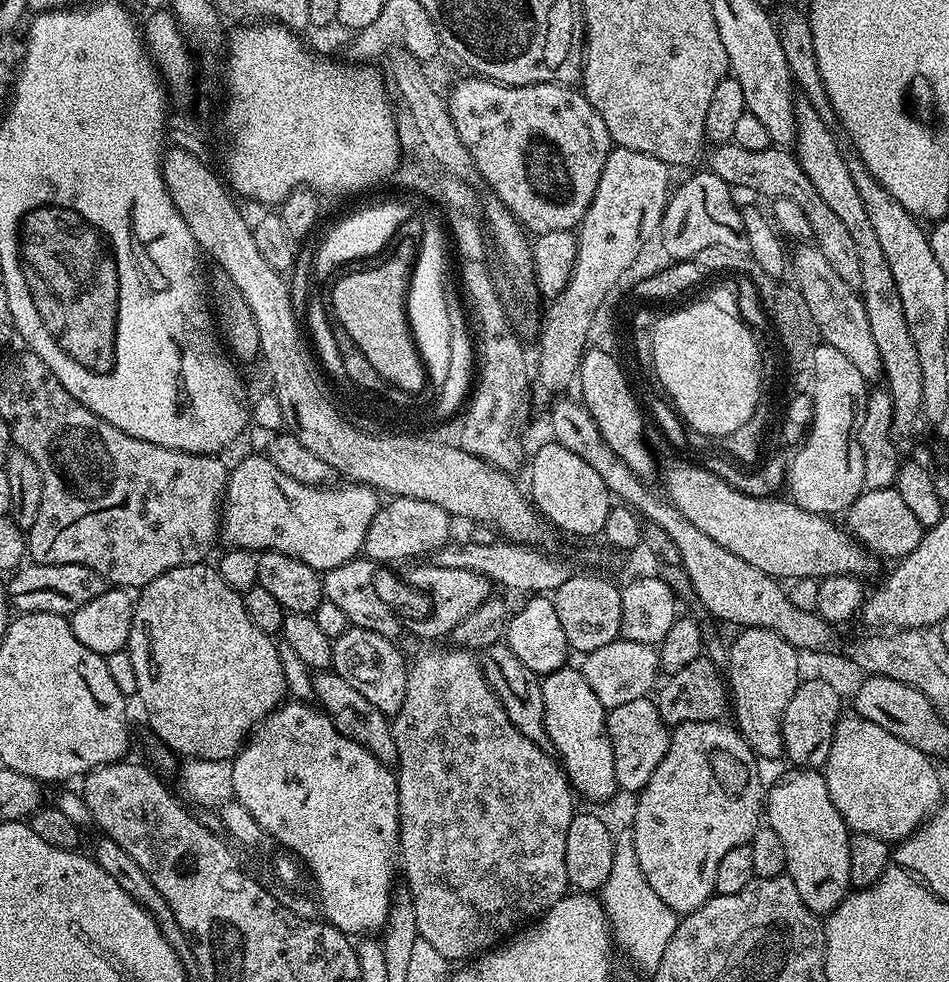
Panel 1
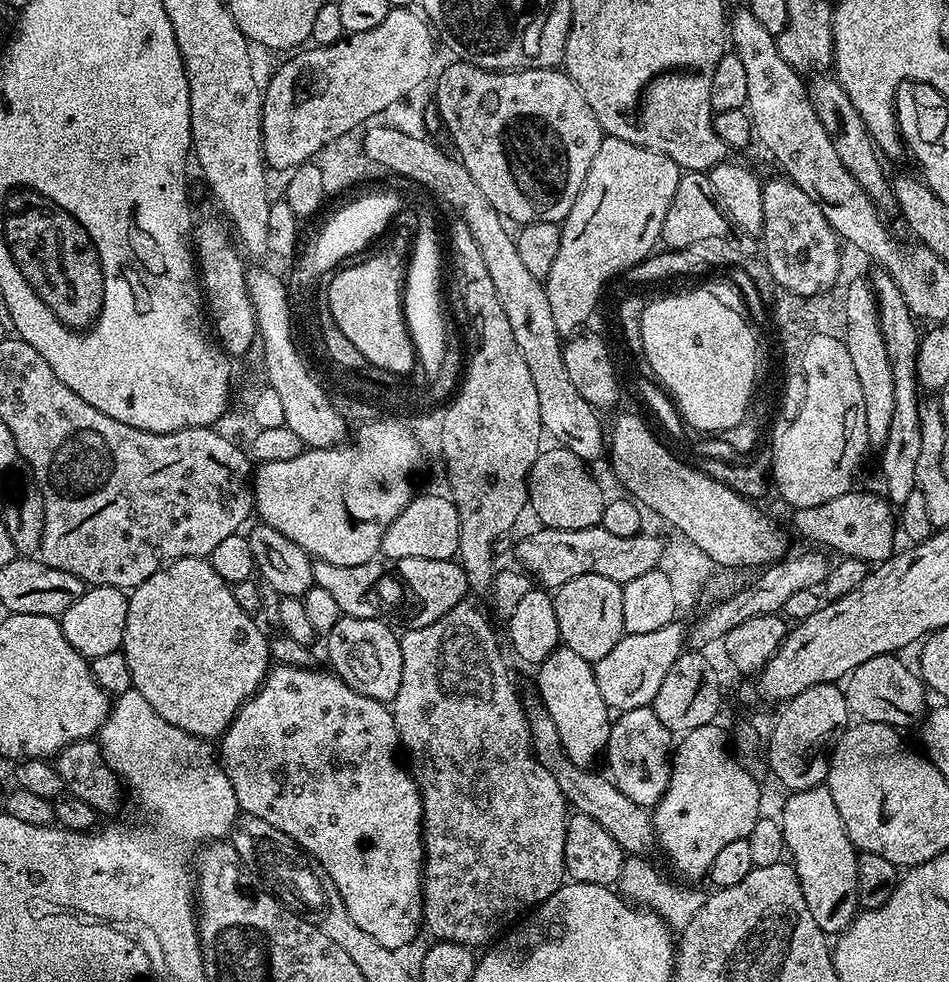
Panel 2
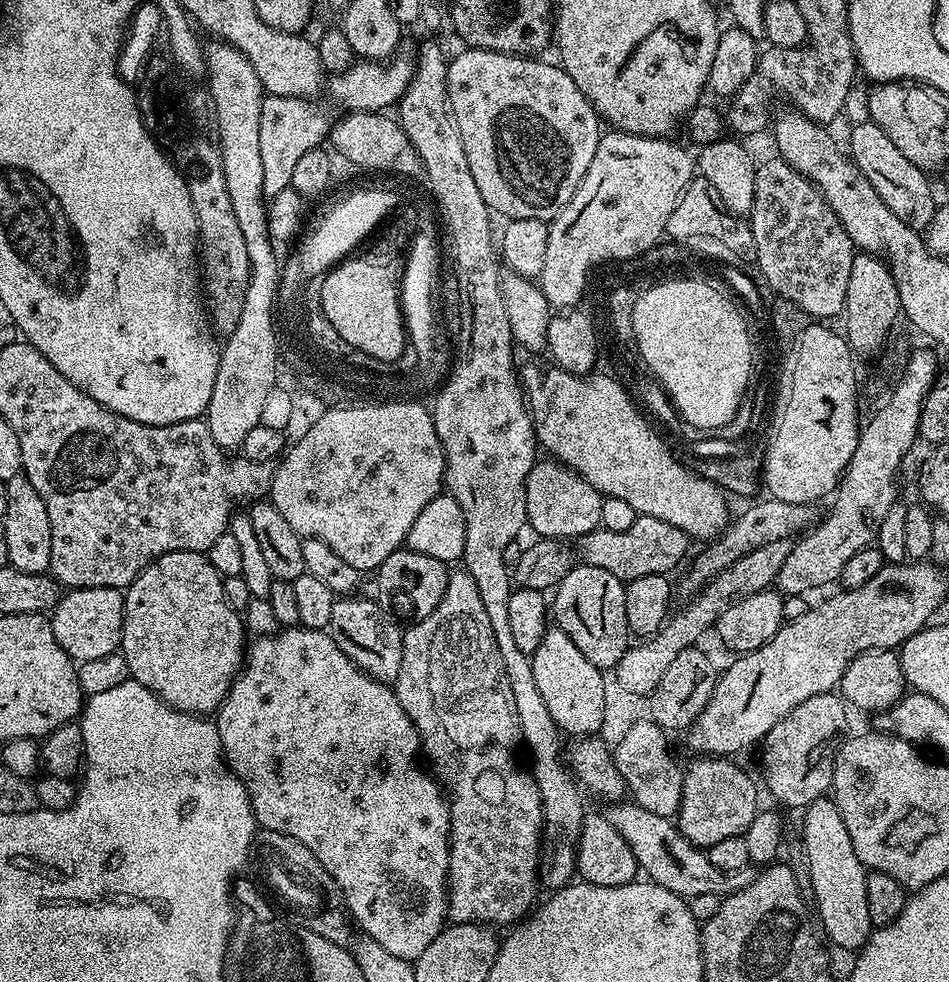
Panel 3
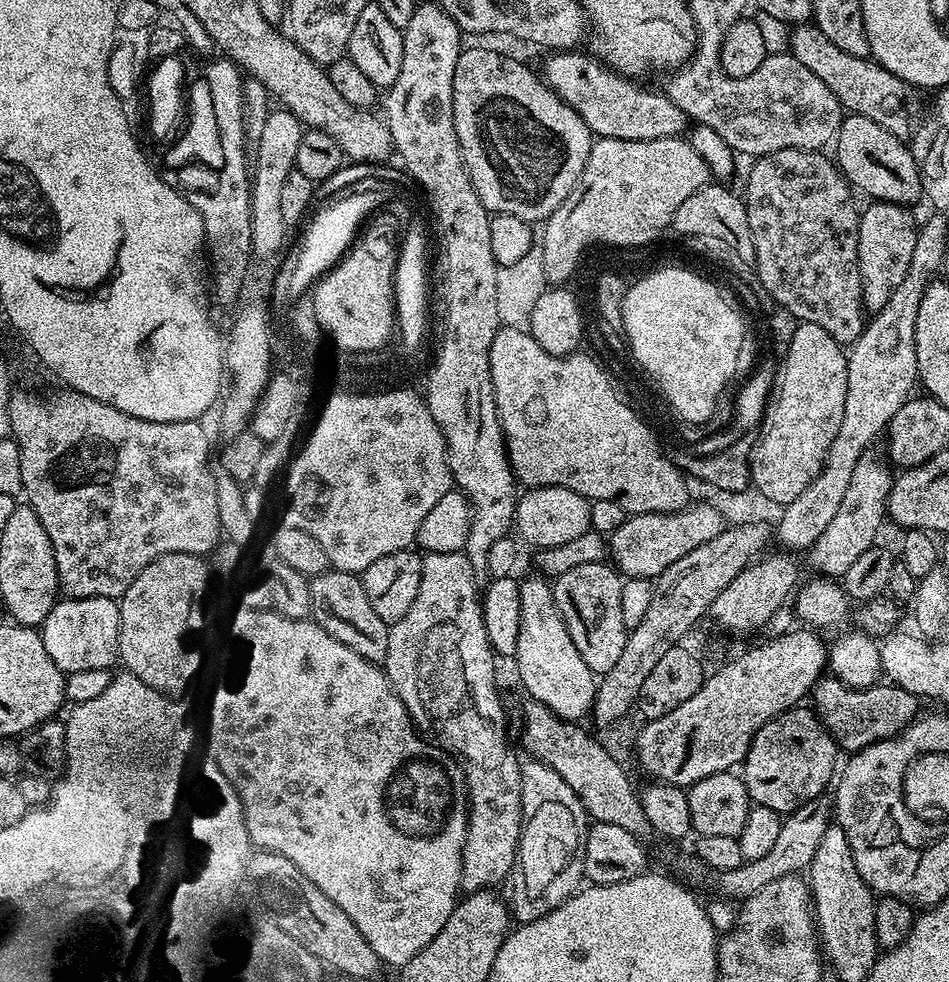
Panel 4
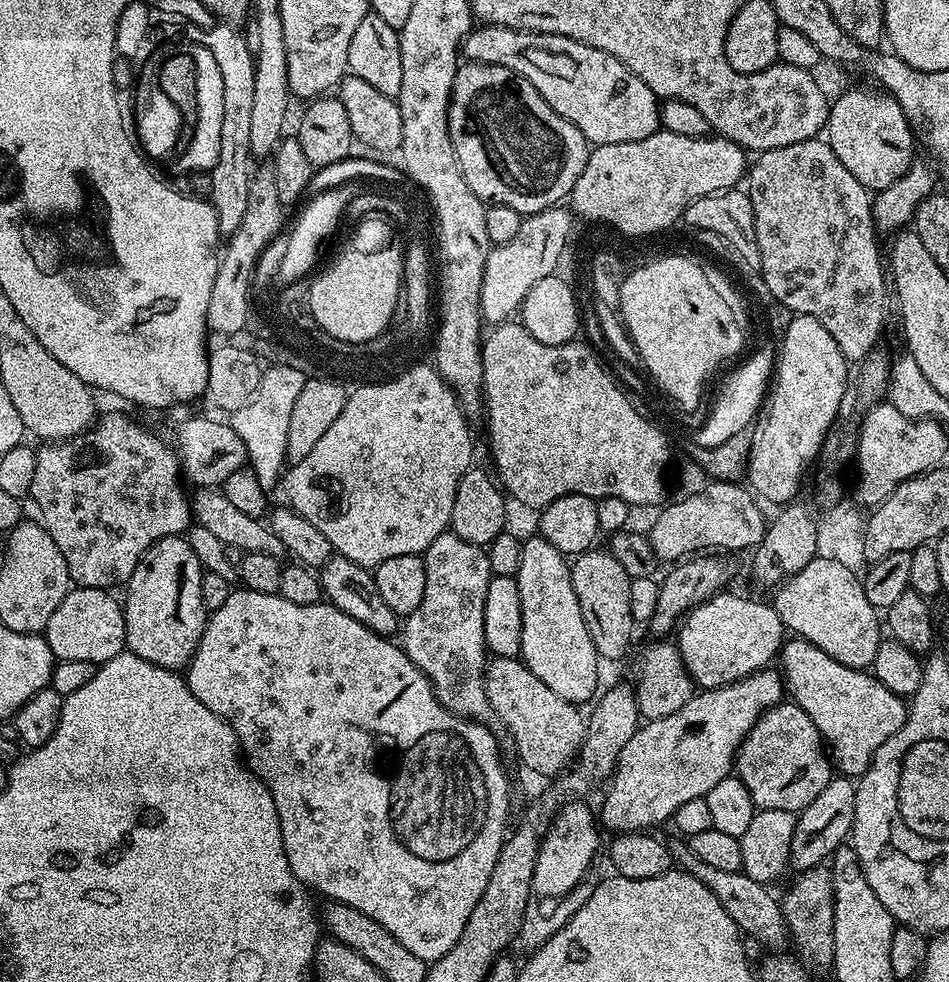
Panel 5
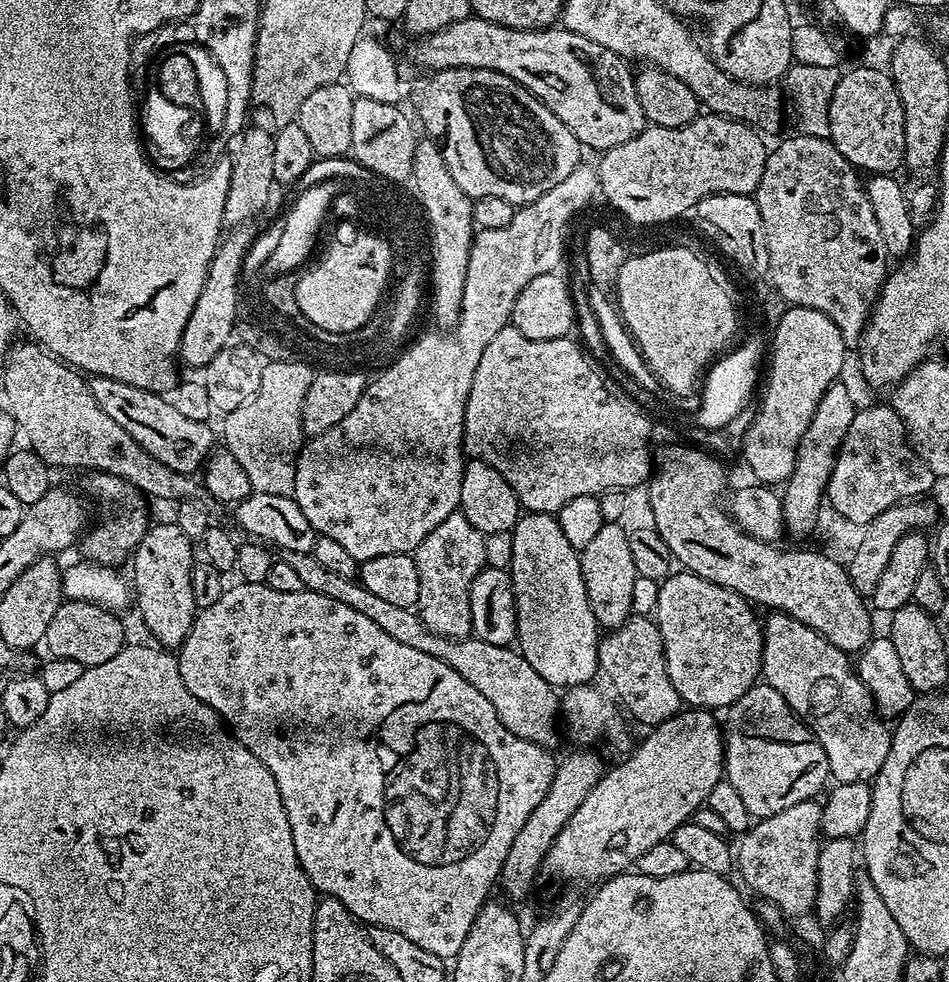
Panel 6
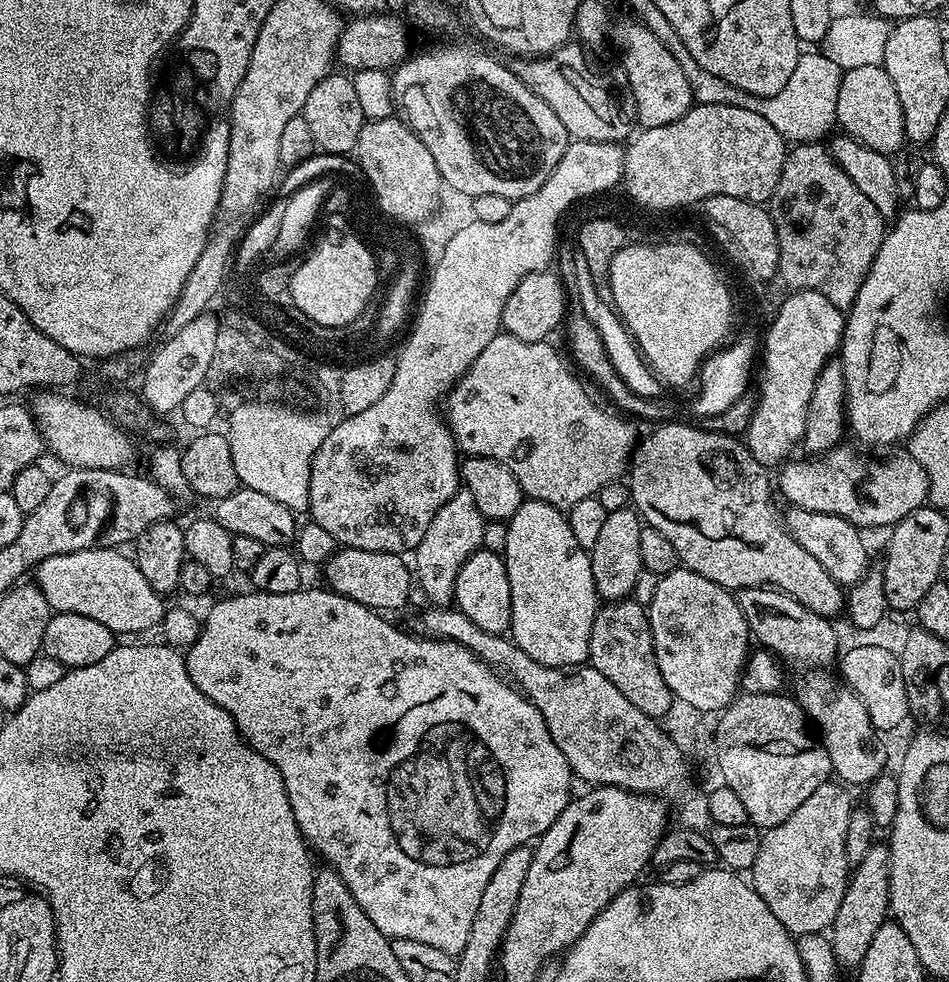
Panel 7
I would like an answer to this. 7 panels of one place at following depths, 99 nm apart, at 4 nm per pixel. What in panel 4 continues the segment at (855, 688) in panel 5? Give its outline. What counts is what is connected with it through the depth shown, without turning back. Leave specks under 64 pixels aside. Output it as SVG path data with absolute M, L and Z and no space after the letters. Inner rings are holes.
M835 678L821 679L814 689L816 696L815 711L825 728L836 738L836 743L845 753L855 754L871 744L877 744L880 740L889 740L891 736L898 736L913 720L917 719L916 704L918 697L913 692L907 692L905 688L898 688L891 682L877 682L870 688L848 688L842 681Z

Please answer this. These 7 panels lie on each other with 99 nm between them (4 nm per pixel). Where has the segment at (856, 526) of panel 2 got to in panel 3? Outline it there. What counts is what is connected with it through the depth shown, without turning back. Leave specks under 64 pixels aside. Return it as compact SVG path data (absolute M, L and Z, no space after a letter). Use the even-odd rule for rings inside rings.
M771 498L763 499L752 502L757 502L757 504L750 505L737 520L735 517L729 523L723 535L711 541L707 546L701 547L704 549L701 550L700 557L693 562L692 569L688 572L688 584L692 587L692 590L703 588L713 576L717 576L719 572L725 572L730 565L738 562L738 558L758 550L758 546L767 546L768 543L778 542L779 540L792 540L805 531L805 505L791 504L790 502L782 502Z

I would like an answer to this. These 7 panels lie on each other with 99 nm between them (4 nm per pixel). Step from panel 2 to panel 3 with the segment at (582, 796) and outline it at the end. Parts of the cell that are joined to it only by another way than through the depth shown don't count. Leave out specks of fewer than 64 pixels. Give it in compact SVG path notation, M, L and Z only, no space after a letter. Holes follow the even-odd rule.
M612 802L603 809L605 818L626 838L626 846L630 846L630 854L634 854L637 869L644 872L651 883L662 886L674 894L691 898L698 894L718 894L721 898L733 896L738 890L750 886L757 874L755 867L742 870L718 870L714 862L710 862L707 851L699 848L690 838L682 834L679 823L675 819L662 814L650 814L650 810L642 810L634 802Z

